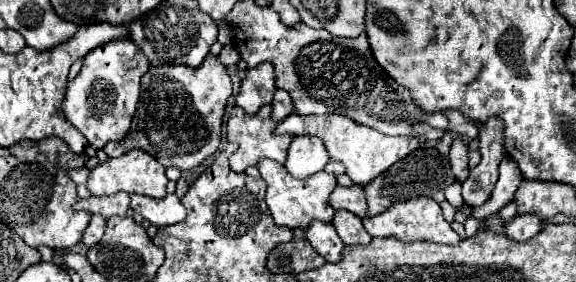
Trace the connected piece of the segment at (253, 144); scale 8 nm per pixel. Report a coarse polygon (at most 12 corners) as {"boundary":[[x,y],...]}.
{"boundary":[[271,106],[227,118],[229,158],[245,172],[263,158],[285,164],[291,136],[275,134]]}

